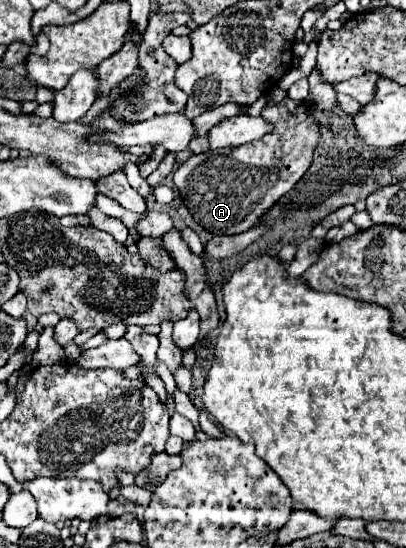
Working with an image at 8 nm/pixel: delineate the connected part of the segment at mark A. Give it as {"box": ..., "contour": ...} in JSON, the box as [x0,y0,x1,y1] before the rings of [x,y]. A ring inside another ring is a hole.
{"box":[173,99,321,235],"contour":[[[285,99],[283,103],[277,103],[277,105],[273,105],[273,103],[265,105],[263,111],[261,111],[261,117],[265,117],[269,123],[275,125],[271,135],[265,135],[263,139],[257,139],[253,143],[245,143],[245,145],[239,145],[239,147],[217,151],[211,157],[191,155],[173,173],[175,187],[179,189],[185,207],[189,209],[189,213],[193,215],[193,219],[201,227],[205,227],[213,235],[237,235],[237,233],[243,233],[243,231],[251,229],[253,225],[257,225],[261,221],[261,217],[285,193],[289,193],[297,185],[297,181],[311,167],[313,149],[315,149],[315,145],[317,145],[317,141],[321,137],[319,125],[313,119],[309,119],[305,111],[307,111],[305,103],[297,103],[297,101],[291,101],[291,99]]]}

